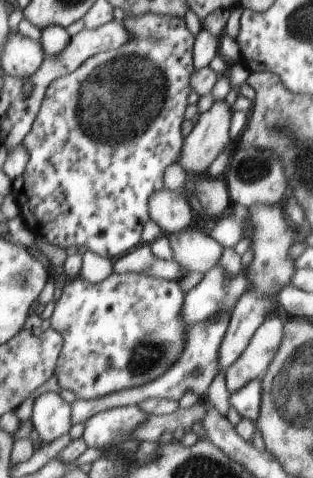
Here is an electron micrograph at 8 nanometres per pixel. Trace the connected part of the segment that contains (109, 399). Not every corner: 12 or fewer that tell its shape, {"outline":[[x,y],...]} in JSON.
{"outline":[[228,314],[186,331],[180,358],[146,384],[69,404],[70,426],[148,398],[203,398]]}

